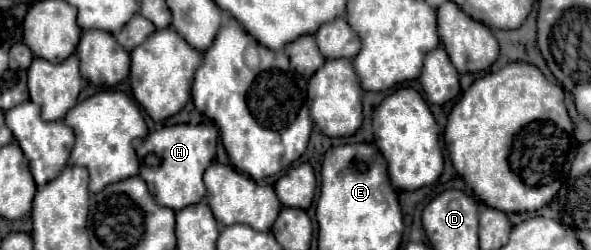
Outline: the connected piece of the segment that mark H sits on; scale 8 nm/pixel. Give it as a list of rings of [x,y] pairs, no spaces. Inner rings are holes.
[[[204,122],[198,126],[192,124],[174,124],[164,126],[160,130],[150,132],[138,146],[138,160],[140,160],[140,176],[146,180],[150,194],[162,206],[182,210],[192,202],[200,202],[206,194],[202,174],[212,164],[216,154],[218,130],[212,122]]]

